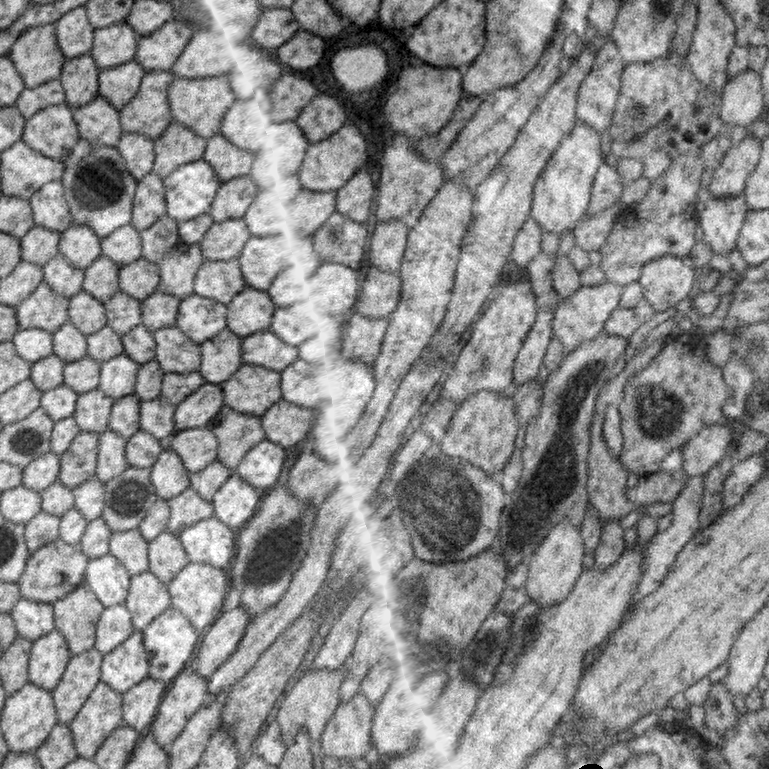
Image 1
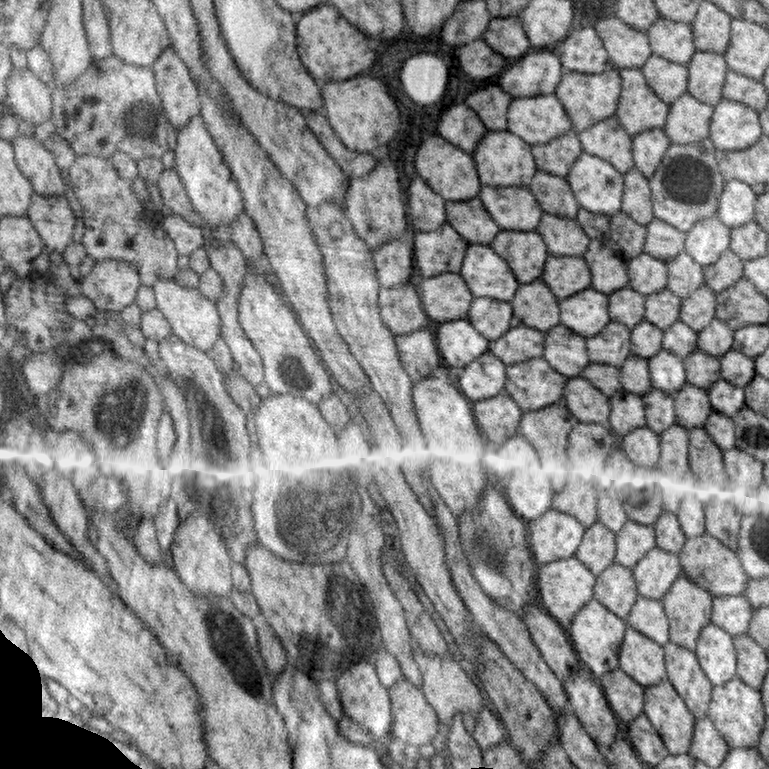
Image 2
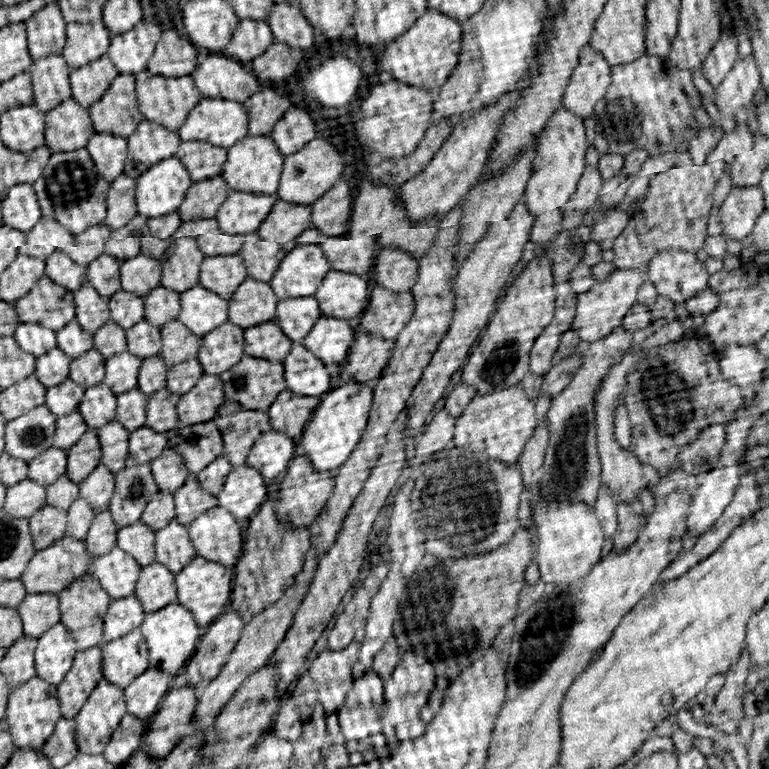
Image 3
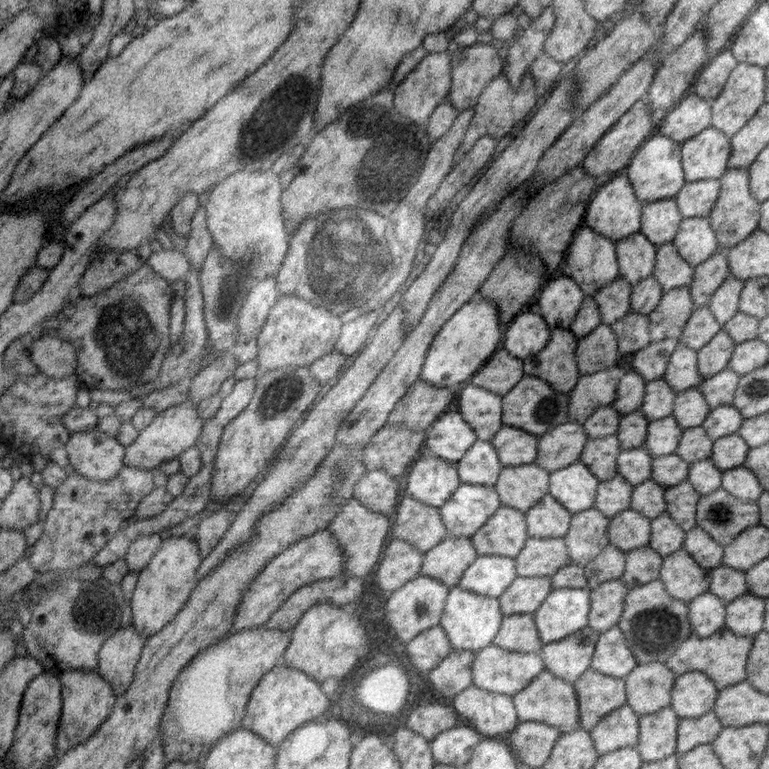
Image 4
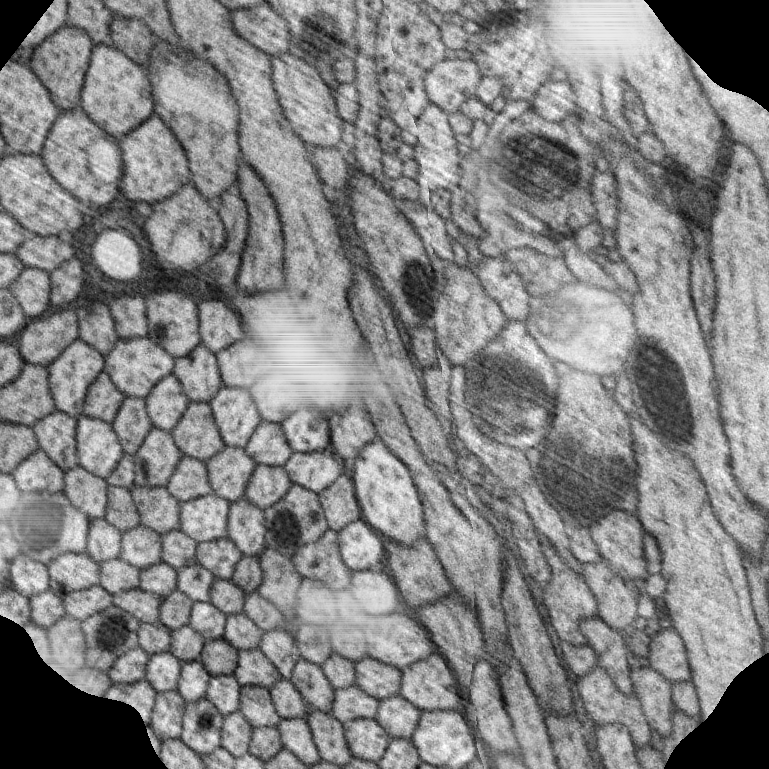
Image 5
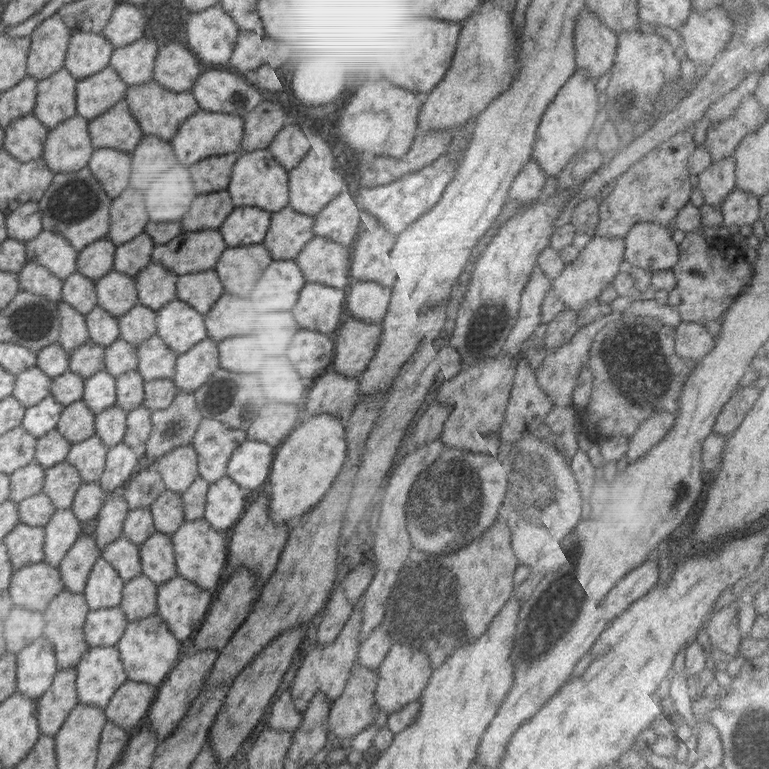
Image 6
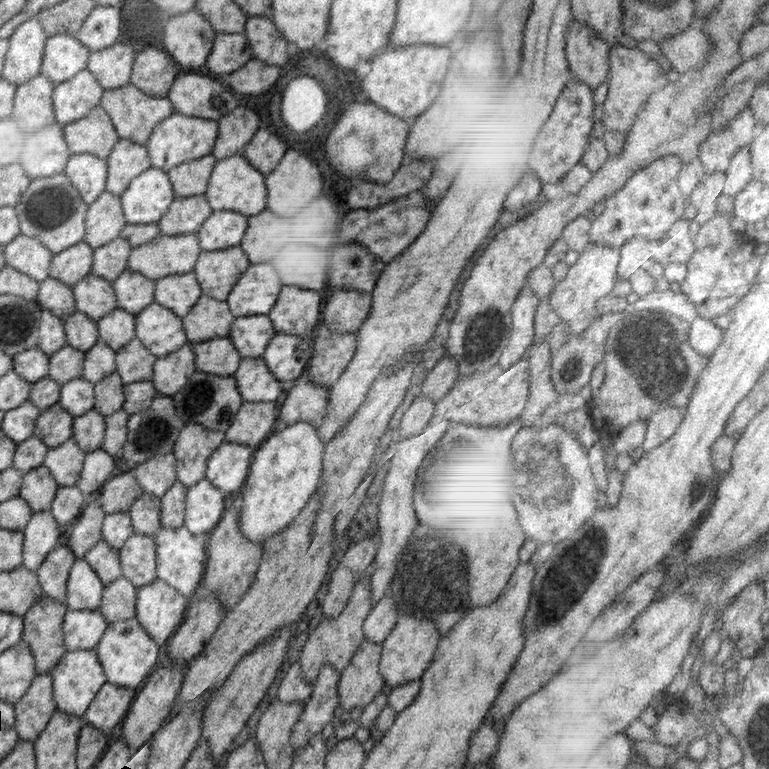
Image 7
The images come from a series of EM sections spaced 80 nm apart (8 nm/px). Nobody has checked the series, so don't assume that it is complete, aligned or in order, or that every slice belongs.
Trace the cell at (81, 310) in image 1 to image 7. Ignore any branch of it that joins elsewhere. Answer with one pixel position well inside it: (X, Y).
(52, 330)

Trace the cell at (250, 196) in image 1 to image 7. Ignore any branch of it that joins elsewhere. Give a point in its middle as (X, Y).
(187, 214)

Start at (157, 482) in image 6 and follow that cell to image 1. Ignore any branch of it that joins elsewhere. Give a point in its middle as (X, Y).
(169, 476)

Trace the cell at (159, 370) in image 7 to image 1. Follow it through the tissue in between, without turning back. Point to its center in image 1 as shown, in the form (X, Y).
(221, 356)

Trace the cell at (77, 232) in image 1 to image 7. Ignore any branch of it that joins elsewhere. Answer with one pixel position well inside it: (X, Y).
(27, 254)

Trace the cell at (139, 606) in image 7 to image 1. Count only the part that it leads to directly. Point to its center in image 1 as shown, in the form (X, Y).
(200, 591)

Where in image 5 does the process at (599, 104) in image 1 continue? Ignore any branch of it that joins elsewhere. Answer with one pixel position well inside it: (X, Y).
(263, 27)

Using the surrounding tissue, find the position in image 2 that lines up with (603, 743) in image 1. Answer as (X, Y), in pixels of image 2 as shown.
(152, 749)

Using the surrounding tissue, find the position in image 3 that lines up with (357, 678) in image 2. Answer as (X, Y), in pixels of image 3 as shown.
(416, 677)

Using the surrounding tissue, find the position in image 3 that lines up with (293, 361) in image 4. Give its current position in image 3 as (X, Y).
(493, 391)

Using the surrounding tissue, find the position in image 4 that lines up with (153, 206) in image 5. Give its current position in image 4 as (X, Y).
(328, 679)

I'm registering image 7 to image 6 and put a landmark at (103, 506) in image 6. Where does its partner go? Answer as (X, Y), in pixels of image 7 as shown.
(85, 508)

